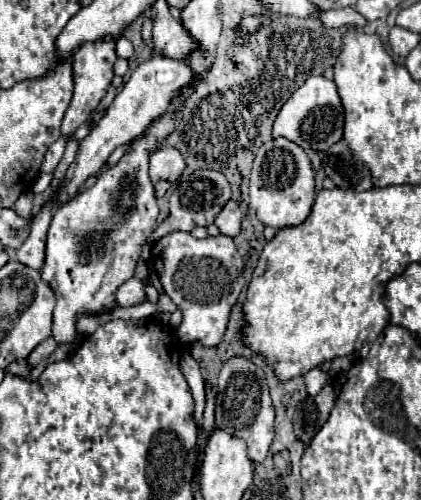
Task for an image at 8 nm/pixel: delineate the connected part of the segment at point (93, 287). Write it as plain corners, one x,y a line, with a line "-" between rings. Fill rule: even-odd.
184,86
174,102
168,106
168,110
148,126
146,134
142,134
138,140
132,142
130,150
118,160
116,166
104,168
104,172
98,176
96,184
78,196
74,196
70,202
60,206
54,212
52,224
48,228
48,238
46,238
46,262
42,268
42,280
54,290
56,294
56,308
54,308
54,326
52,326
52,336
56,342
62,344
72,344
76,340
76,316
78,314
88,314
88,312
102,312
104,308
114,306
114,292
120,284
130,280
134,276
136,262
142,254
142,246
148,240
148,236
156,228
156,218
158,218
158,204
154,196
154,184
148,176
148,166
150,166
150,154
156,152
162,142
176,130
176,114
184,108
186,100
196,92
196,86

